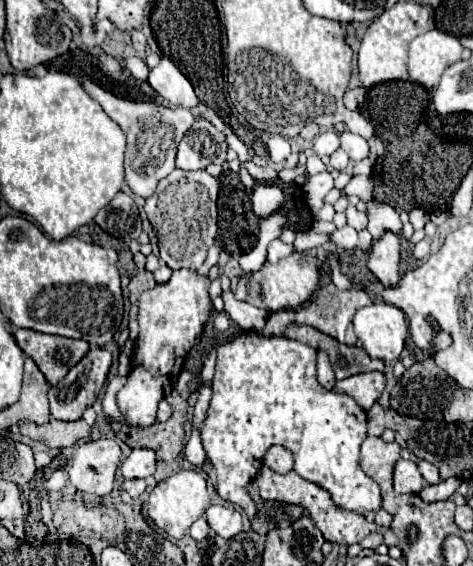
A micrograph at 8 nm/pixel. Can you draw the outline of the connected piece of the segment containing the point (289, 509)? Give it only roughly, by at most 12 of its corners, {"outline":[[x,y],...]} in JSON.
{"outline":[[255,482],[247,486],[257,514],[251,526],[265,536],[273,528],[287,528],[299,508],[263,500]]}

